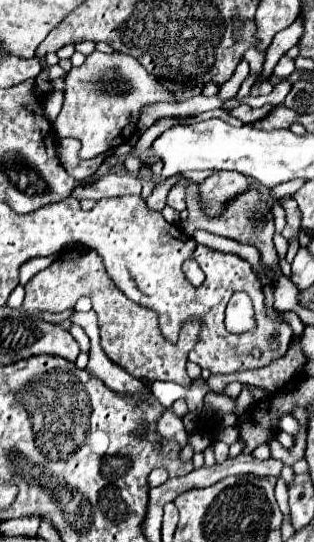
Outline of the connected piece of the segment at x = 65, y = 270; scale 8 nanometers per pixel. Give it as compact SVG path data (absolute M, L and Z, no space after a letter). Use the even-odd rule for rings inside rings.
M67 250L63 252L49 268L35 274L27 286L24 286L25 298L21 309L27 314L39 312L65 312L73 310L81 296L89 296L93 300L93 310L99 316L101 328L101 348L111 358L111 362L119 364L135 378L145 378L147 382L169 380L181 386L189 386L191 378L185 370L187 354L197 342L197 322L187 322L183 326L183 336L179 336L177 344L171 344L163 338L159 330L159 320L153 310L147 310L135 302L131 302L119 288L113 286L111 278L105 272L103 260L95 250ZM41 296L41 298L39 298ZM113 352L113 354L111 354Z

